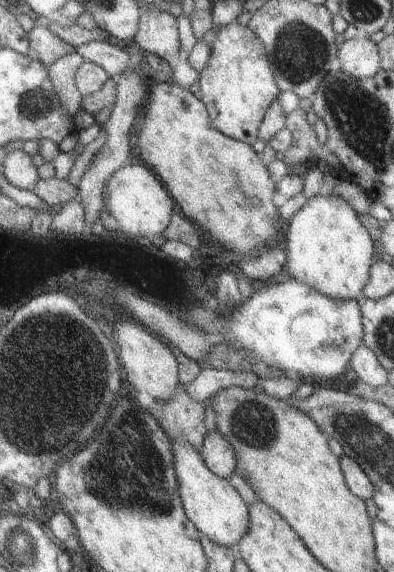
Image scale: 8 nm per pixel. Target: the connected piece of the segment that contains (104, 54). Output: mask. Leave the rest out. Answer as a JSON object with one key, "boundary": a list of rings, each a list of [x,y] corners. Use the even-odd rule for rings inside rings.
{"boundary":[[[93,40],[76,47],[75,50],[85,62],[100,65],[110,77],[124,73],[134,60],[126,49],[111,45],[106,41]]]}

